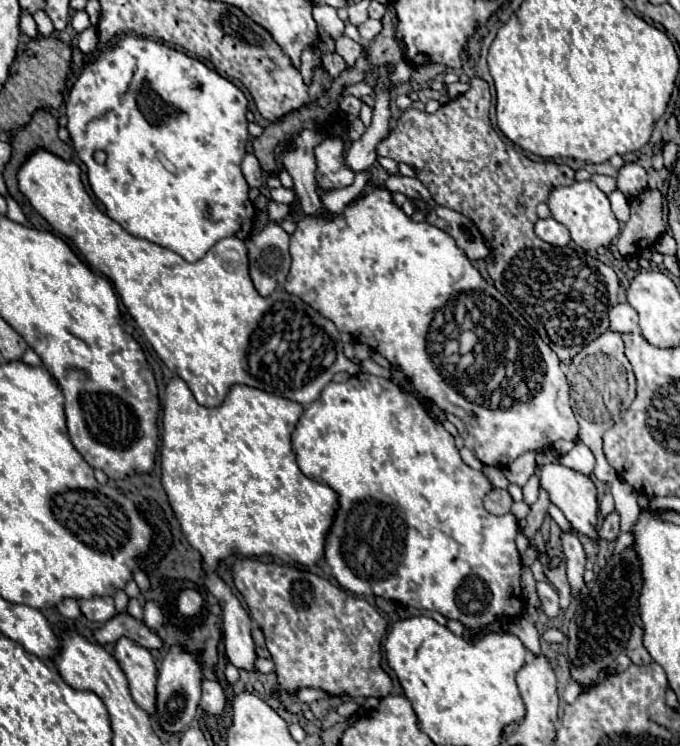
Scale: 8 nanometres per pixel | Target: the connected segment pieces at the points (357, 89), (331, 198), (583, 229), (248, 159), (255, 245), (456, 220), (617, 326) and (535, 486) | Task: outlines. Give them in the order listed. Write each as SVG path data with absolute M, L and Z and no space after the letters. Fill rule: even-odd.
M361 82L359 84L345 88L342 92L342 95L344 97L353 95L357 98L361 98L366 95L373 95L374 92L375 92L375 86L371 87L371 86L367 85L365 82Z
M359 172L355 174L355 180L353 184L345 186L345 188L335 188L335 190L329 190L325 194L321 194L321 202L323 202L323 208L331 214L343 214L345 206L357 198L357 194L365 188L365 184L369 182L369 172Z
M575 182L571 186L555 188L549 196L551 216L571 232L571 240L583 250L597 250L599 246L609 246L619 234L619 222L609 206L609 198L595 186L595 182Z
M247 154L243 158L241 170L243 170L243 176L245 176L245 180L247 180L247 184L251 188L261 188L261 184L263 184L263 172L261 172L259 160L253 154Z
M269 224L265 226L259 234L249 236L245 240L247 250L249 250L249 276L253 280L253 286L261 296L271 296L279 284L285 282L291 266L291 256L289 256L289 234L279 226L279 224Z
M433 206L429 210L427 222L439 224L455 240L457 248L463 250L463 254L471 262L487 260L487 256L491 254L491 246L481 236L479 228L461 212L455 212L455 210L445 208L445 206Z
M617 304L609 312L613 332L633 332L637 328L637 312L629 304Z
M535 470L535 474L531 476L531 480L523 486L523 500L527 504L533 504L537 500L537 494L539 494L539 470Z

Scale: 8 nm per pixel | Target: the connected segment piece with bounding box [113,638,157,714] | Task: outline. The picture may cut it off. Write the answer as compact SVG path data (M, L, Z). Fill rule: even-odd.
M119 638L113 656L127 676L129 690L137 706L149 714L155 714L157 670L151 652L147 648L141 648L139 644L133 644L133 640L129 638Z

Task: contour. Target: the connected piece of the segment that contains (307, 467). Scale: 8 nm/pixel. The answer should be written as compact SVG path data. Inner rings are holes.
M355 374L347 382L329 382L321 396L305 406L303 416L299 418L293 434L291 434L291 444L293 444L293 454L297 456L297 464L301 472L321 484L327 484L337 492L337 510L333 516L333 524L325 536L325 564L329 566L331 576L339 582L341 588L357 594L357 596L381 596L385 600L393 600L405 606L413 608L423 608L423 610L437 610L449 620L459 620L473 632L485 628L487 624L495 622L499 616L521 616L525 602L519 586L519 574L521 574L521 556L515 548L515 536L519 532L517 518L509 512L503 516L493 516L485 510L483 498L491 492L491 482L487 476L479 470L469 468L455 446L455 438L441 426L441 422L435 422L427 410L421 406L421 402L409 394L403 392L397 384L393 384L387 378L371 376L371 374Z

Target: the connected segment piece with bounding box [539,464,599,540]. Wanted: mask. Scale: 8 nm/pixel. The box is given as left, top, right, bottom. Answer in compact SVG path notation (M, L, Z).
M543 464L541 468L541 488L549 492L551 502L565 514L565 518L573 524L573 528L583 534L589 536L591 540L599 540L597 532L595 532L595 524L597 524L597 490L593 486L593 482L589 480L589 476L583 476L575 470L569 470L561 464Z

